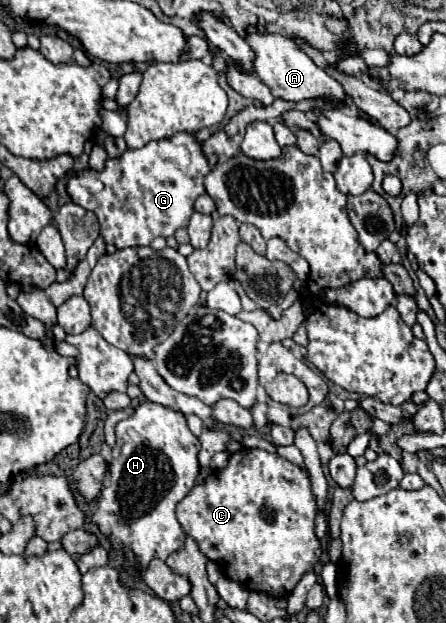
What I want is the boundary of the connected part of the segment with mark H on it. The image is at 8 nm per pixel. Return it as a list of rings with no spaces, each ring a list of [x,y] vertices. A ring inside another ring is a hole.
[[[152,401],[140,403],[134,409],[132,417],[122,419],[116,425],[116,445],[112,449],[112,459],[106,465],[108,483],[102,487],[100,497],[94,501],[96,509],[92,513],[92,523],[110,541],[112,551],[124,551],[134,557],[134,561],[126,567],[126,571],[132,577],[144,573],[152,557],[160,557],[164,561],[170,553],[174,553],[176,549],[180,549],[180,545],[184,545],[186,535],[174,513],[176,513],[178,501],[184,499],[190,493],[190,489],[196,485],[196,475],[200,469],[198,449],[200,449],[200,443],[188,429],[184,413],[176,413],[174,409],[156,405]]]

